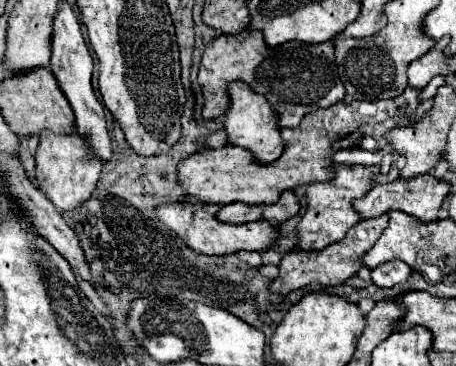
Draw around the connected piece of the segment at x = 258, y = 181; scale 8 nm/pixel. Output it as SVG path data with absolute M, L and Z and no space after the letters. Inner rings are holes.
M406 87L404 93L396 99L388 101L352 101L352 103L336 103L328 109L316 109L306 113L298 127L282 129L282 137L286 143L284 153L274 163L262 165L254 159L251 152L234 145L226 145L222 149L206 149L194 153L178 165L178 185L194 199L202 203L246 203L246 205L262 205L276 203L286 189L294 189L300 185L310 185L316 181L328 181L334 175L332 155L340 149L360 147L364 137L374 137L378 141L378 151L384 149L388 141L384 141L384 133L388 129L396 129L402 123L414 125L432 109L432 99L420 99L422 89Z

